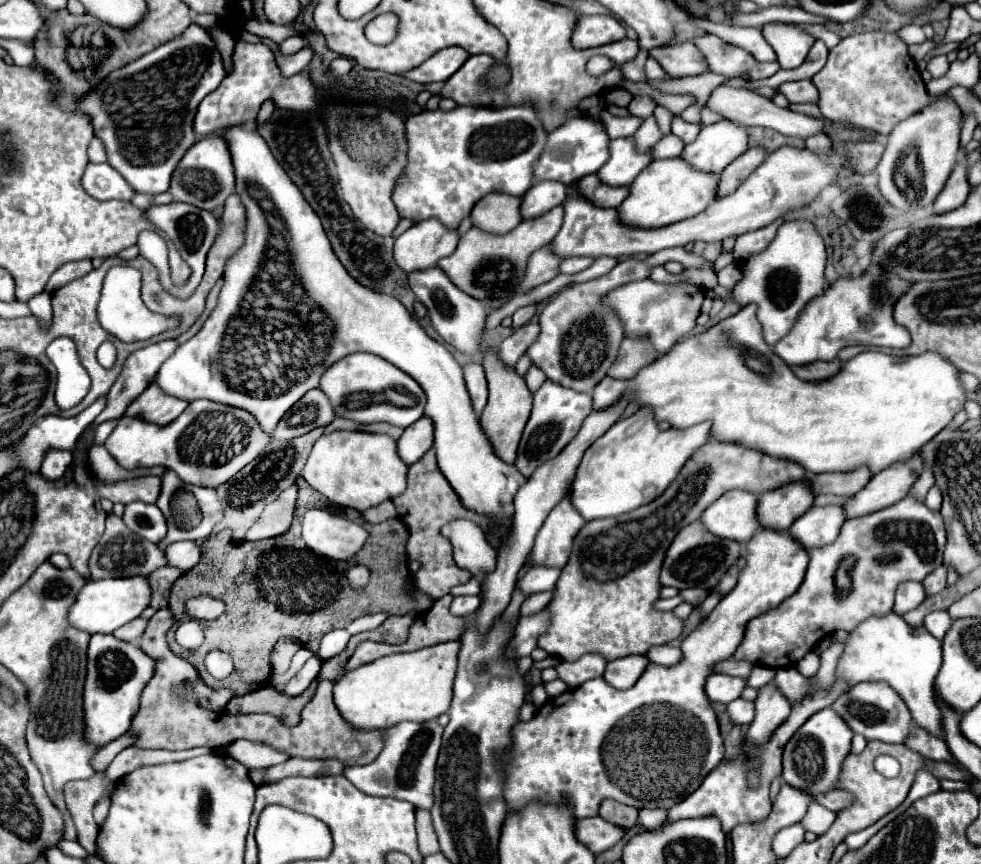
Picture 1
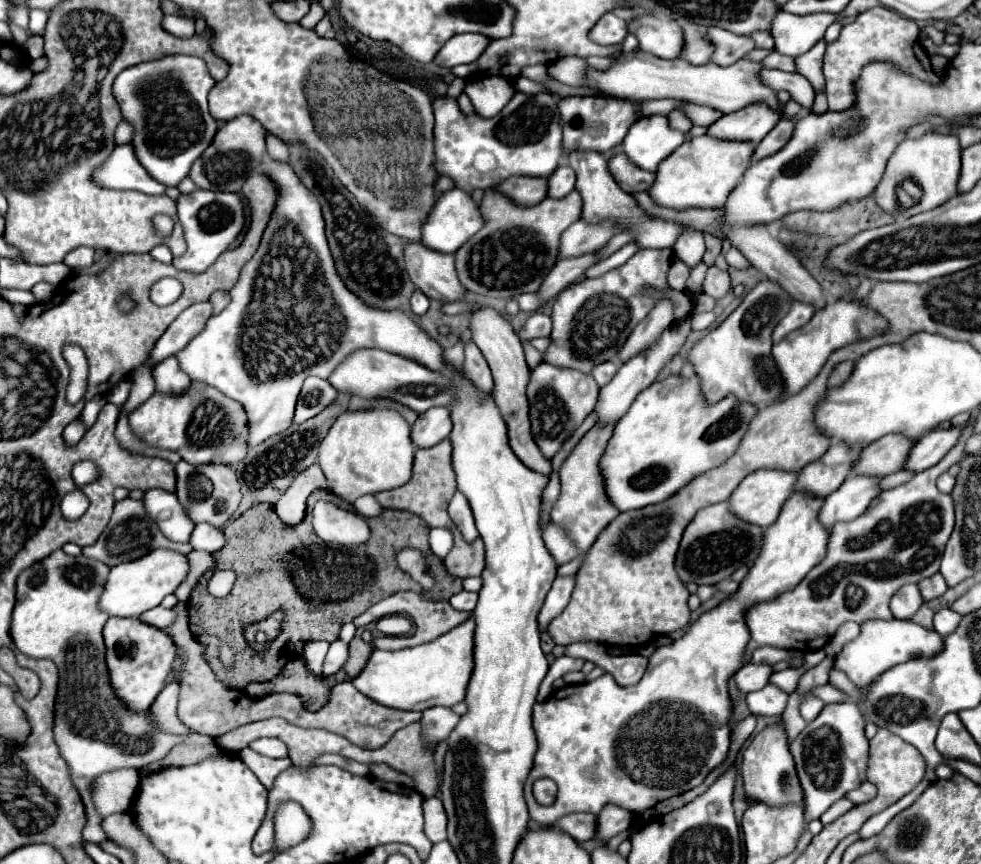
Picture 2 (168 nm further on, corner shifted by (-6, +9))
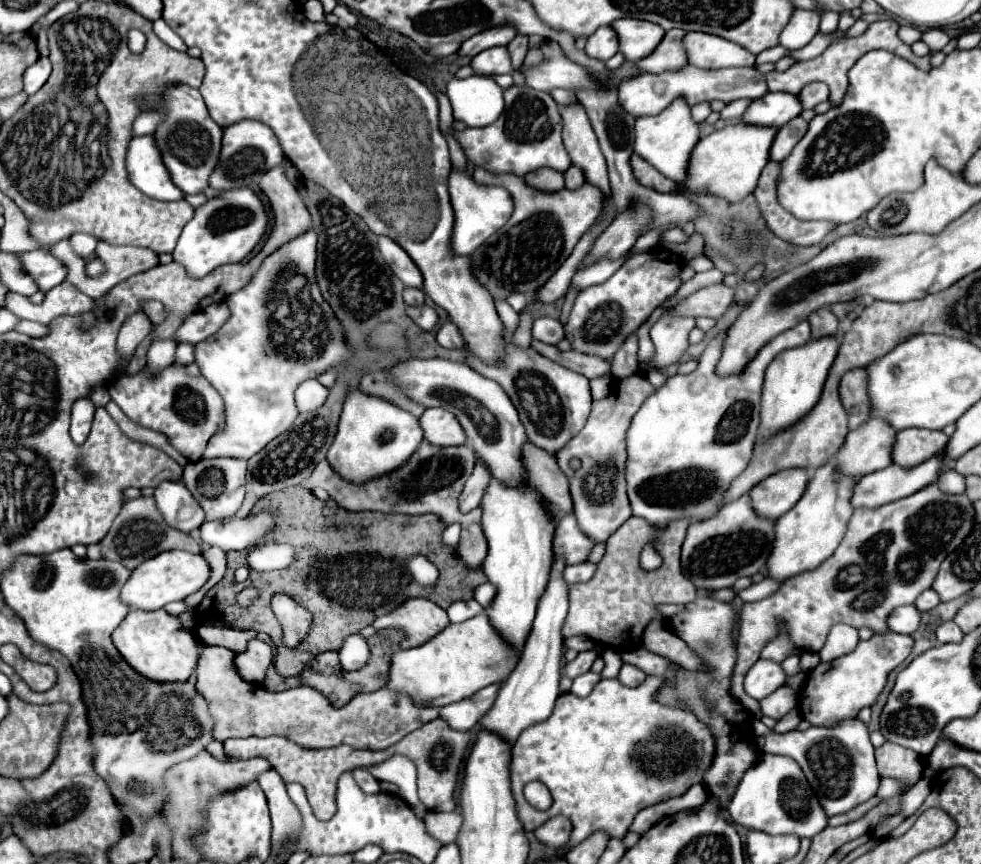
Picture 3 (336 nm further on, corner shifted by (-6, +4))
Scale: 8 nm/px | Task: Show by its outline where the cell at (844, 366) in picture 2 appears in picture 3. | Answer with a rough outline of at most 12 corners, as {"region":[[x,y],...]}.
{"region":[[867,371],[843,375],[841,403],[849,415],[849,429],[871,417]]}

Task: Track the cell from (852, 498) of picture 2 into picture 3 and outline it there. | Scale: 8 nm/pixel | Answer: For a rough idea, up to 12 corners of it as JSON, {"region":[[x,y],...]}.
{"region":[[937,453],[903,469],[861,477],[853,507],[881,507],[935,483],[945,465]]}

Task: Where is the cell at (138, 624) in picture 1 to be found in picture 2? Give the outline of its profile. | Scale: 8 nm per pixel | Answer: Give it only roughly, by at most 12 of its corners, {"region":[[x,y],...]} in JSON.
{"region":[[163,606],[151,608],[139,620],[163,630],[175,620]]}

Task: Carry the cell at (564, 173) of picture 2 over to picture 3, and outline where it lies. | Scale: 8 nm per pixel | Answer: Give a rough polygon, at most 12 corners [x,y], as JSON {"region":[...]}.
{"region":[[575,165],[565,171],[565,187],[579,189],[585,183],[583,171]]}

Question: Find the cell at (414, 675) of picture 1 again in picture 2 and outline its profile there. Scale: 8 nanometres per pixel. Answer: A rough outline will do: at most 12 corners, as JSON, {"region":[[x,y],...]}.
{"region":[[475,620],[413,648],[373,650],[351,684],[427,710],[463,700]]}

